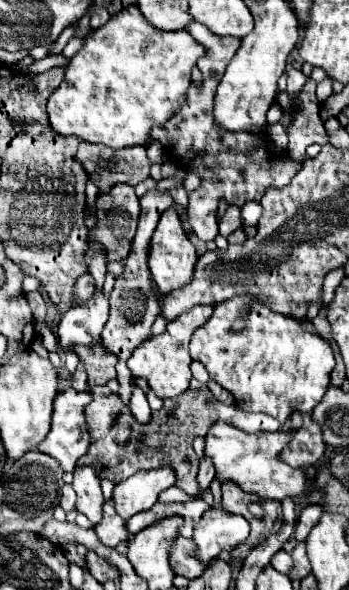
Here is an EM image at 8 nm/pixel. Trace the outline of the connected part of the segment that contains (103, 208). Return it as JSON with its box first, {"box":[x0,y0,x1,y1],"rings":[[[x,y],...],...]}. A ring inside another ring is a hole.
{"box":[90,183,140,261],"rings":[[[120,183],[112,187],[110,193],[100,195],[96,199],[96,217],[98,217],[98,227],[94,231],[94,235],[90,235],[90,241],[98,239],[100,243],[104,243],[104,247],[108,249],[108,261],[120,261],[122,257],[128,255],[130,251],[130,241],[136,233],[136,225],[138,225],[138,215],[140,215],[140,203],[138,197],[134,193],[134,189],[126,183]]]}

